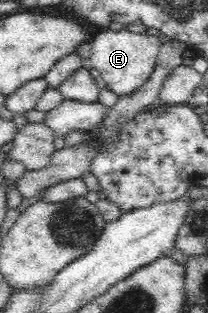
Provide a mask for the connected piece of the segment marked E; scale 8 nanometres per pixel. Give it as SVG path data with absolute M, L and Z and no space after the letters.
M106 29L94 34L86 59L92 62L93 72L97 74L104 87L114 91L118 96L130 95L152 75L160 45L160 40L154 32L140 34L128 30Z

